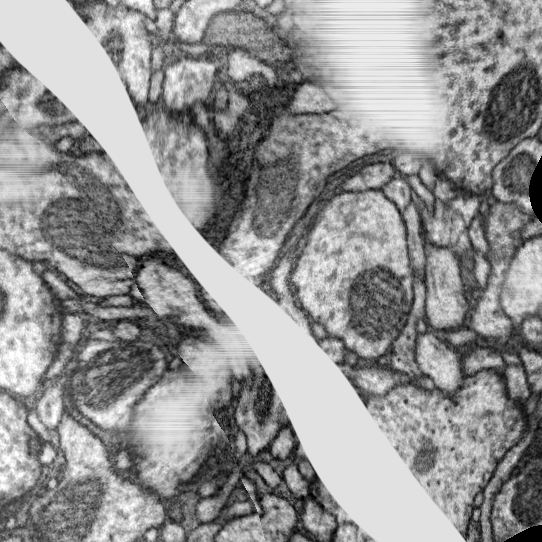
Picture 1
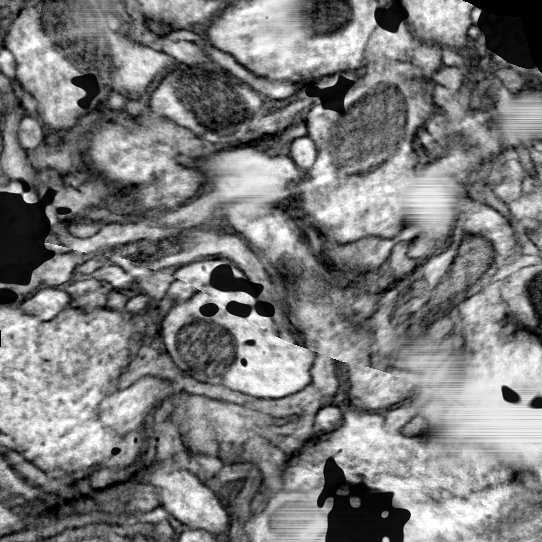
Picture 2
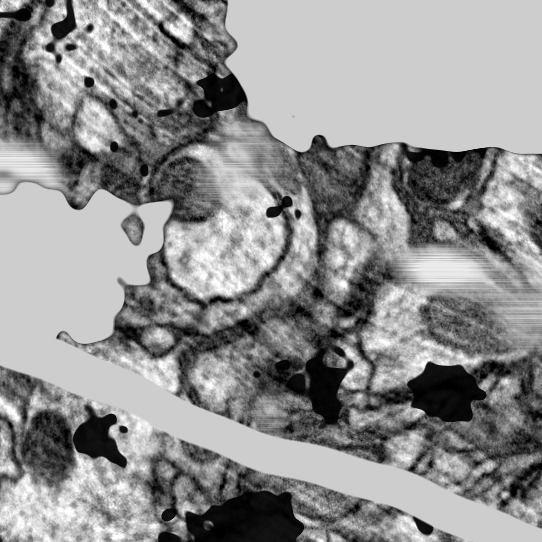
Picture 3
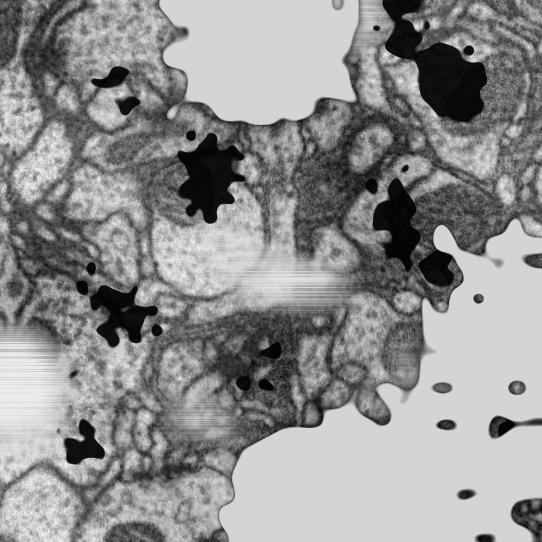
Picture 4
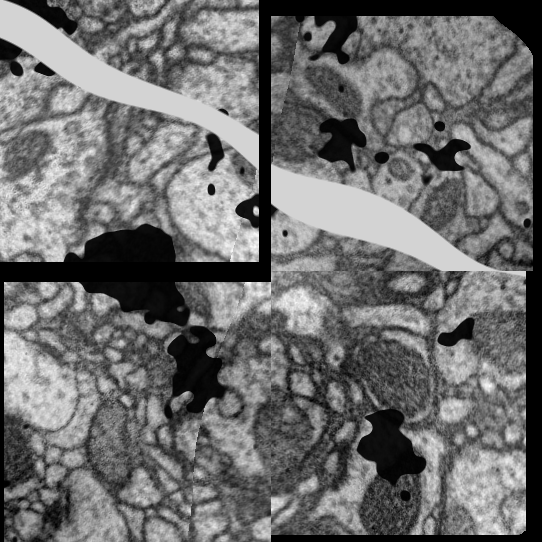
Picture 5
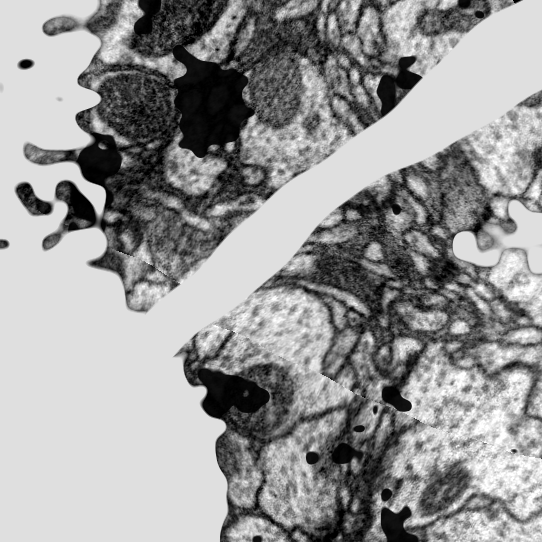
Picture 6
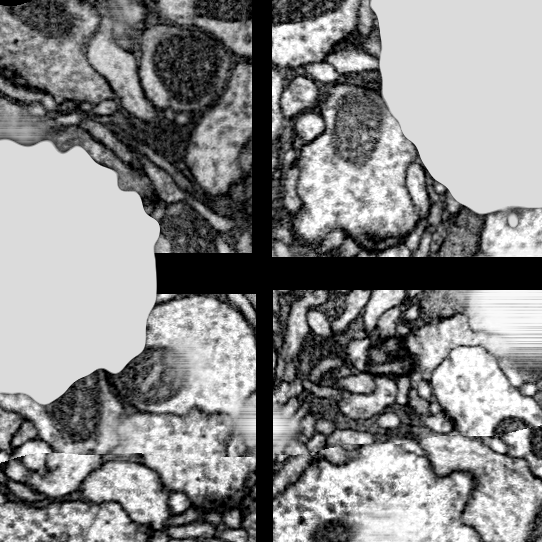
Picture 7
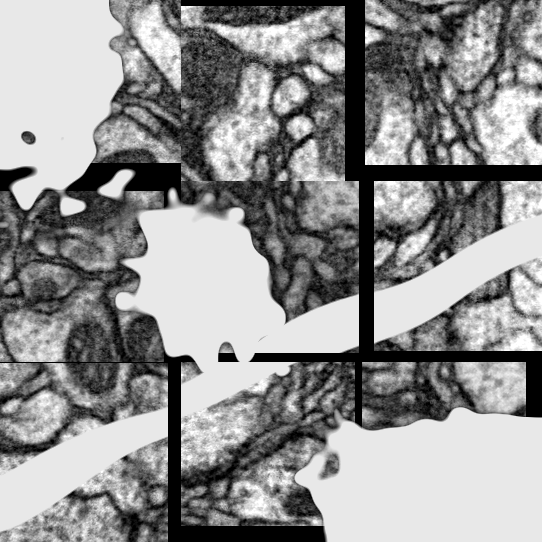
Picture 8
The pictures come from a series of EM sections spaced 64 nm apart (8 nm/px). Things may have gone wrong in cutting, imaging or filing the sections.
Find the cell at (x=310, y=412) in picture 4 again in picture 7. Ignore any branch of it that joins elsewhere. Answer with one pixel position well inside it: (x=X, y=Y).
(x=416, y=176)

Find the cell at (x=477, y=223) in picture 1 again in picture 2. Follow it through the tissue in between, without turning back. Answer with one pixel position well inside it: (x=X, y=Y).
(x=229, y=473)

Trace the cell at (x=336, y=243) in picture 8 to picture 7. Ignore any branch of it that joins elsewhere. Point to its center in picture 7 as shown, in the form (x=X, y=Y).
(x=348, y=250)

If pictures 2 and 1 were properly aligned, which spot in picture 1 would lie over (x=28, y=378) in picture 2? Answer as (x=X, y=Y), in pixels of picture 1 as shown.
(x=430, y=483)

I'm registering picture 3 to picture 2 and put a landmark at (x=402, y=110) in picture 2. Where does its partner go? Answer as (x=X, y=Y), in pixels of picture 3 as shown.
(x=513, y=344)

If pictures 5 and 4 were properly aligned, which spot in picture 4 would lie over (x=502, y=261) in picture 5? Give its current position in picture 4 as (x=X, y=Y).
(x=401, y=68)

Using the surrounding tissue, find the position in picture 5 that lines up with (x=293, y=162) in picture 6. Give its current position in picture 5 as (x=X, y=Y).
(x=240, y=362)

